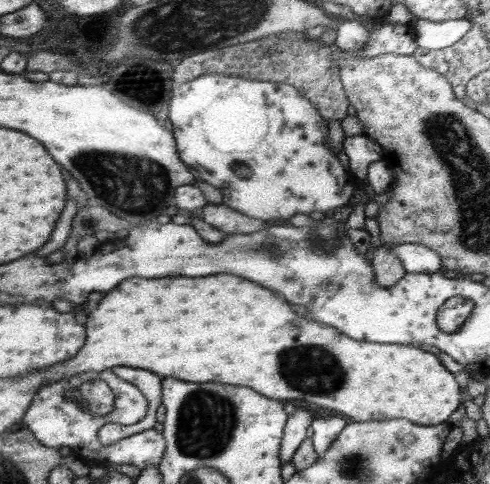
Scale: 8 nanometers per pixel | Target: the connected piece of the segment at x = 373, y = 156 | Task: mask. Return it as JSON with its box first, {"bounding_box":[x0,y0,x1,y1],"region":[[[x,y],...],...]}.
{"bounding_box":[343,134,383,180],"region":[[[364,134],[350,136],[343,142],[343,151],[349,158],[349,172],[358,180],[367,178],[368,165],[383,158],[383,148]]]}

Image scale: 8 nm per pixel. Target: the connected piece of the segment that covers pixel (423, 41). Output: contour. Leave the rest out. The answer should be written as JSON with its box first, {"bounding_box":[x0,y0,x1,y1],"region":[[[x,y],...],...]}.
{"bounding_box":[414,18,472,50],"region":[[[466,18],[434,22],[418,19],[414,27],[415,41],[418,47],[428,50],[442,50],[456,44],[472,26]]]}

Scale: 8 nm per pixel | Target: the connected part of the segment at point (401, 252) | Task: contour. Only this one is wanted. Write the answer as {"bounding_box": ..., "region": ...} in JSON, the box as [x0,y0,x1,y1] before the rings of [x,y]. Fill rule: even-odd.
{"bounding_box":[388,244,442,273],"region":[[[398,244],[398,246],[388,246],[402,261],[406,272],[413,273],[435,273],[442,268],[440,255],[432,249],[421,244]]]}

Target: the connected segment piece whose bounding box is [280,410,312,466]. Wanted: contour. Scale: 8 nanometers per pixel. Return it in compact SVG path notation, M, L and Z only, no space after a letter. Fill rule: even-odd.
M297 410L292 416L287 418L282 433L282 441L280 441L281 466L292 462L294 453L306 438L308 427L311 424L312 416L308 412L304 412L304 410Z

